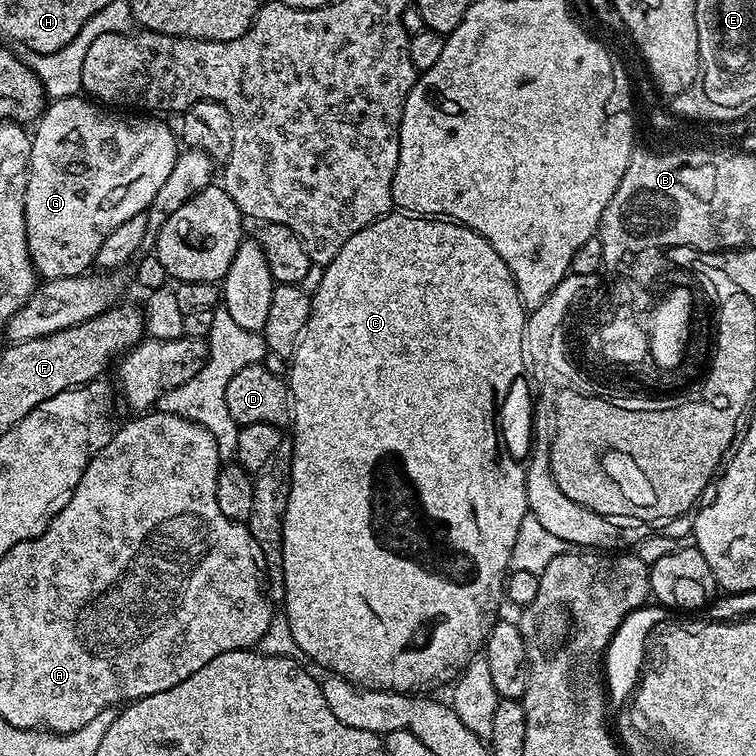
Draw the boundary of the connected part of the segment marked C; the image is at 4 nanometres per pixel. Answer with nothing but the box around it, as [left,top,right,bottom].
[282,214,529,694]

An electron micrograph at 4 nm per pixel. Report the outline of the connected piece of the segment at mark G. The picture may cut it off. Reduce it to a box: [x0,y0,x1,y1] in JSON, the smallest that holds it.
[24,94,178,280]

